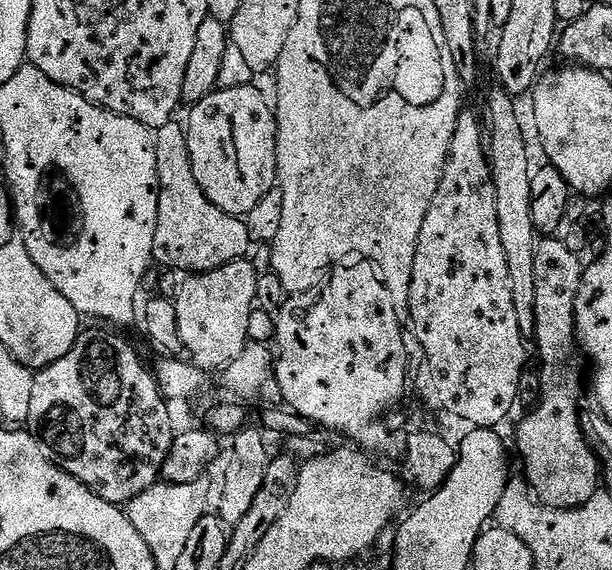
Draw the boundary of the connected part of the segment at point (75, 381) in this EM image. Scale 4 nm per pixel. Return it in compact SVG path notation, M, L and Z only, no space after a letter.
M92 328L89 332L88 329L81 331L70 354L66 354L66 358L58 358L58 362L54 362L48 368L41 368L35 373L26 431L35 438L51 464L58 465L63 472L70 474L78 482L82 482L90 491L98 494L98 498L117 506L127 506L131 500L138 498L138 494L150 490L150 486L154 486L160 480L162 462L166 462L166 454L170 454L174 435L172 416L168 413L168 408L170 408L169 401L165 400L164 395L160 393L160 385L157 384L155 375L140 361L139 354L122 337L115 336L112 332L103 332L100 328Z

